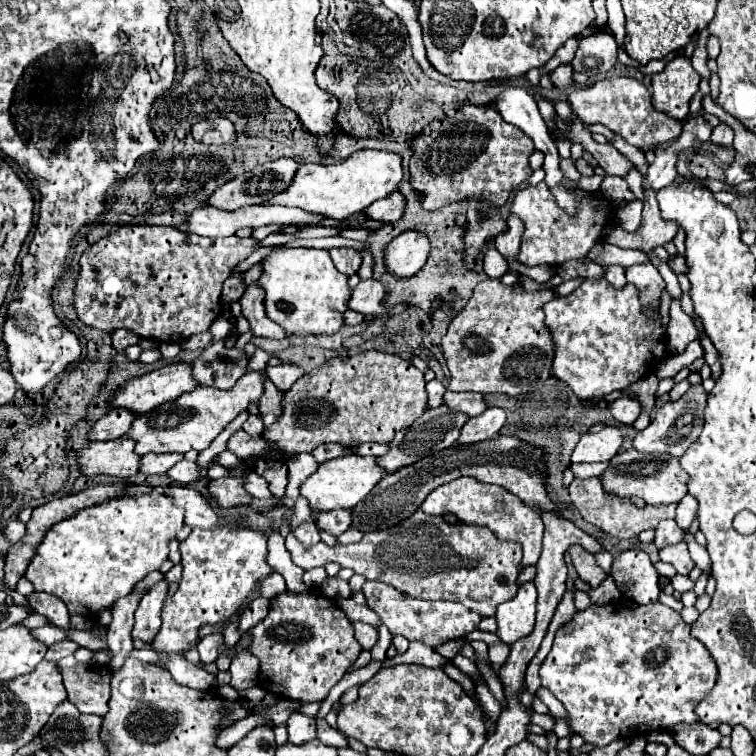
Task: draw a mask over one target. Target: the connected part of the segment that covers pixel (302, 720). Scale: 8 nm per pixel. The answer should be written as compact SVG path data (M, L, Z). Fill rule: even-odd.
M294 712L288 718L286 728L288 728L288 742L292 742L292 744L304 744L304 742L316 738L316 722L312 716Z

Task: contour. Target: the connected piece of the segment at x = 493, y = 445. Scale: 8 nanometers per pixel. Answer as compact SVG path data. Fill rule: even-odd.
M512 434L498 436L498 438L470 444L470 446L456 444L442 452L436 452L434 456L426 456L426 458L418 460L416 464L400 468L398 472L386 474L372 488L370 496L366 496L366 500L362 500L362 504L358 504L352 510L354 528L358 528L362 532L372 532L372 530L382 530L382 528L400 524L402 520L406 520L420 508L422 500L426 500L426 496L434 488L438 488L454 478L460 478L460 476L474 476L476 480L504 486L506 490L520 496L538 516L542 516L542 512L558 512L560 514L558 504L552 502L552 498L548 496L548 492L544 488L546 480L548 480L546 470L548 470L546 468L546 452L542 448L534 446L532 442L520 440Z

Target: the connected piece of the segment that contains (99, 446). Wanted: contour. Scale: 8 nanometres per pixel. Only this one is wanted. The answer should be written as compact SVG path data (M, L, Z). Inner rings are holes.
M122 436L108 442L92 442L78 454L82 472L92 474L110 474L128 478L140 472L140 460L134 452L134 440Z

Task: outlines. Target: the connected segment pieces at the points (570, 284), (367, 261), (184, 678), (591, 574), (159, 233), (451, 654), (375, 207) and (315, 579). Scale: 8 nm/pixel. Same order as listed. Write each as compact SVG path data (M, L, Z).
M578 276L578 278L570 278L570 280L562 282L560 286L556 286L554 292L558 292L560 296L568 296L568 294L572 294L572 292L582 284L582 282L584 282L584 278L580 278L580 276Z
M366 250L361 251L362 256L362 264L360 264L360 268L358 270L358 276L362 278L362 280L366 280L366 278L372 278L372 274L374 274L374 258L366 252Z
M146 647L134 649L130 657L141 662L162 664L164 668L170 670L174 680L178 684L182 684L182 686L190 686L190 688L196 688L196 690L212 690L212 688L216 688L216 676L212 676L204 668L188 662L182 655L158 653L151 647Z
M572 544L568 548L568 554L572 558L572 564L574 564L580 580L584 580L584 582L588 582L590 586L596 588L606 578L606 574L602 572L602 568L596 564L594 556L590 552L586 552L584 548L578 548L576 544Z
M124 226L82 254L74 296L78 318L98 330L128 328L156 342L176 342L206 332L222 314L222 282L258 244L252 236L210 240L170 226Z
M454 639L448 641L446 644L434 647L434 650L442 654L445 658L452 660L466 643L467 641L462 639Z
M394 192L392 196L378 200L376 204L370 204L370 208L366 208L366 216L370 220L382 220L382 222L396 222L402 218L402 212L406 208L406 198L400 192Z
M316 567L304 572L303 581L308 587L312 588L319 586L326 577L327 573L325 571L325 568Z

